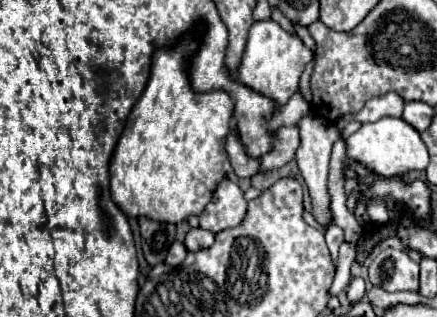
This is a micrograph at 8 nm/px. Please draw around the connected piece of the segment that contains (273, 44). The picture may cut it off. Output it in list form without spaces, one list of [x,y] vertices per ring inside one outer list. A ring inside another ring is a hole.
[[[258,20],[250,28],[246,50],[238,66],[236,78],[248,88],[272,98],[278,106],[284,106],[298,90],[300,74],[310,60],[312,60],[312,50],[300,40],[300,36],[286,32],[274,20]]]

